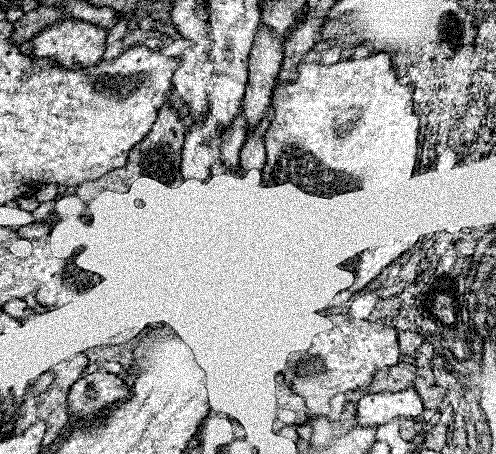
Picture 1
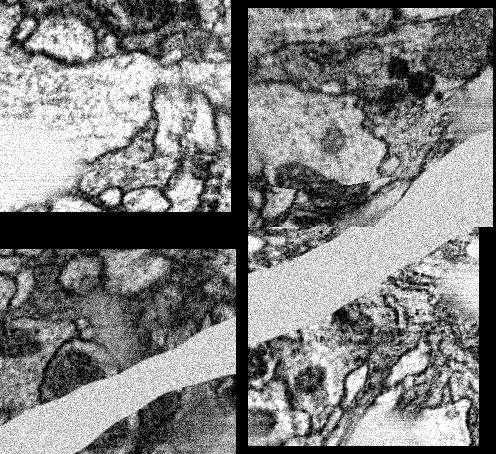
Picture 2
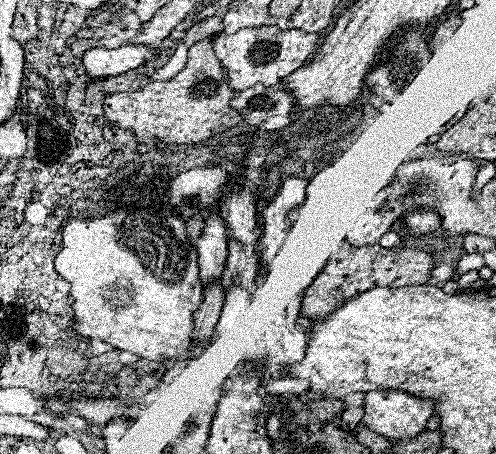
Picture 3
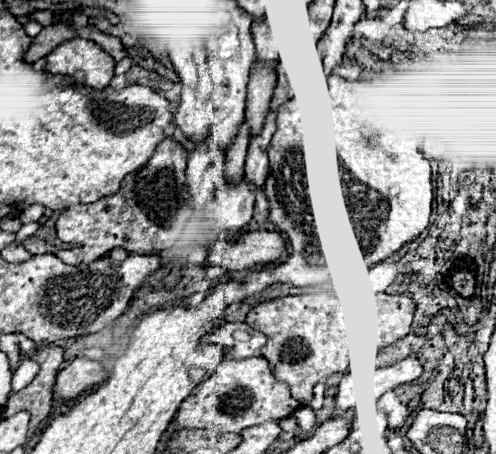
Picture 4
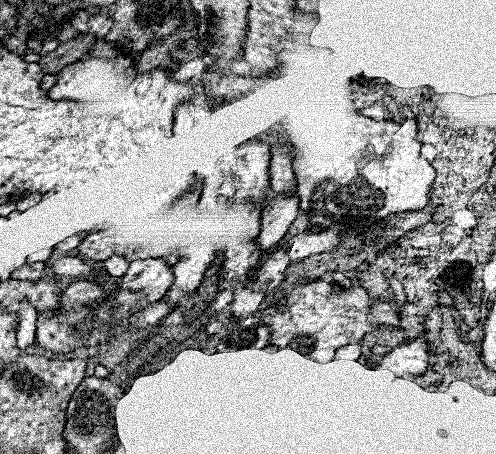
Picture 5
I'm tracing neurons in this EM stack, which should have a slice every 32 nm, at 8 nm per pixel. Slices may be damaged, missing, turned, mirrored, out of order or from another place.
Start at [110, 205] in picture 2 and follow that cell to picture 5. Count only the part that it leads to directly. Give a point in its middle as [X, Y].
[116, 265]

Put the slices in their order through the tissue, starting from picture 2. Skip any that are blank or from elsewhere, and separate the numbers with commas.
2, 5, 3, 1, 4

